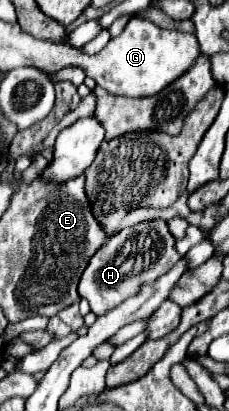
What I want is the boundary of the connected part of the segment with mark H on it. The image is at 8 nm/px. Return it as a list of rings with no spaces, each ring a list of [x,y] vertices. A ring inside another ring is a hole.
[[[163,219],[143,221],[133,227],[125,227],[111,239],[107,239],[107,243],[101,245],[91,257],[79,281],[79,295],[89,301],[95,315],[103,315],[131,295],[137,295],[143,285],[153,283],[155,279],[159,279],[159,275],[171,271],[171,267],[179,263],[179,257],[181,255],[175,251],[175,239]]]

